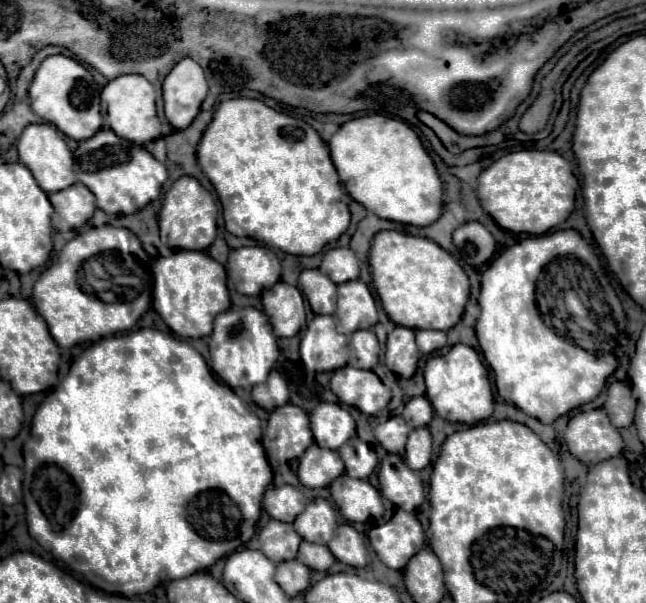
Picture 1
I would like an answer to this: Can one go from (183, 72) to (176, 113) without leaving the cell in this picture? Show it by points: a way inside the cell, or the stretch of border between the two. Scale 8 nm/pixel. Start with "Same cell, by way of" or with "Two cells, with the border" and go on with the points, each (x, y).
Same cell, by way of (169, 92)

